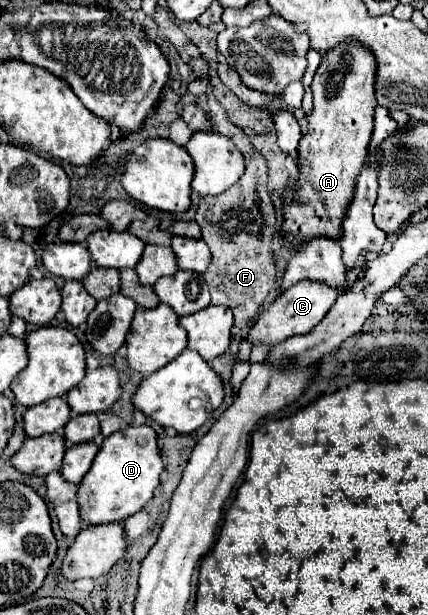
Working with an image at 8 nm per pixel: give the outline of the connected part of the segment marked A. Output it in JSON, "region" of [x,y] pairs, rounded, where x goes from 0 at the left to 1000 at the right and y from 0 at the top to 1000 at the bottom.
{"region":[[[799,68],[785,75],[785,81],[766,81],[766,88],[752,91],[752,101],[734,120],[729,130],[729,153],[734,153],[734,179],[720,192],[720,221],[701,228],[701,289],[696,302],[682,302],[664,315],[664,380],[682,387],[687,393],[696,387],[734,387],[734,384],[771,384],[790,387],[799,354],[808,348],[808,338],[822,325],[827,296],[841,283],[855,250],[860,250],[860,231],[869,221],[869,192],[879,176],[879,98],[869,94],[869,81],[855,75],[832,75],[832,68]]]}

